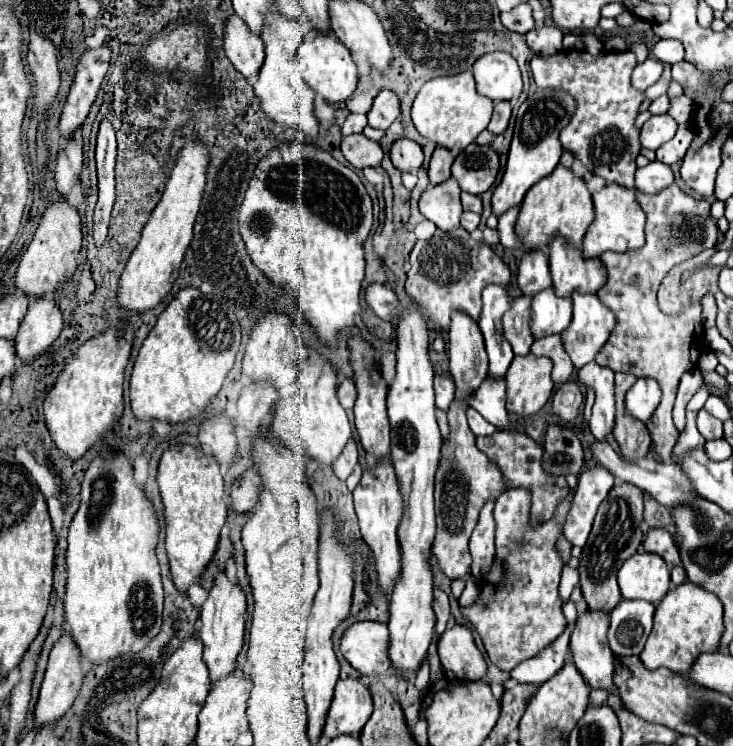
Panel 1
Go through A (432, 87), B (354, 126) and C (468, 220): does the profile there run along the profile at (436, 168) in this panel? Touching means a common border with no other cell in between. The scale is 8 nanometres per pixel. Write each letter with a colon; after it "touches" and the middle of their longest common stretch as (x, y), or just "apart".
A: touches (447, 148)
B: apart
C: apart

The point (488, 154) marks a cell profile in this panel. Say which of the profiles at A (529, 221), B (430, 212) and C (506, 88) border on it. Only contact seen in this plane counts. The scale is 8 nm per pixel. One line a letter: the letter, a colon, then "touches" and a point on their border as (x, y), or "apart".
A: apart
B: touches (457, 183)
C: apart

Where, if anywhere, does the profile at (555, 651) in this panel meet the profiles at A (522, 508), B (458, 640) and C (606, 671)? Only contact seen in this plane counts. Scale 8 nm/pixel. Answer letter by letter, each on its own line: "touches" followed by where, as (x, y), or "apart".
A: touches (540, 650)
B: apart
C: touches (569, 641)

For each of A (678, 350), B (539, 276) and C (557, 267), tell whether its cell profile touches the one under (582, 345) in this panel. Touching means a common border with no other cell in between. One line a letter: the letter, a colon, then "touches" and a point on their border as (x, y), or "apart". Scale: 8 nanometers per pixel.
A: touches (613, 327)
B: apart
C: touches (582, 292)

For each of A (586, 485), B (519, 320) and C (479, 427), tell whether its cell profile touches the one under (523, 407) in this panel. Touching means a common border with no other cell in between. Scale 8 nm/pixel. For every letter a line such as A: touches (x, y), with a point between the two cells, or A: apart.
A: apart
B: touches (522, 355)
C: apart

